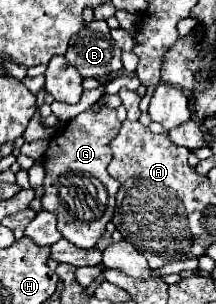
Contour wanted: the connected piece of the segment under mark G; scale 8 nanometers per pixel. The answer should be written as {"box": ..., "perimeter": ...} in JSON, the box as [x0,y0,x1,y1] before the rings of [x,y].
{"box":[43,105,121,247],"perimeter":[[[91,105],[87,111],[79,113],[75,119],[71,119],[69,123],[65,123],[63,133],[57,135],[51,143],[55,143],[55,149],[51,151],[51,155],[47,155],[43,159],[43,167],[45,167],[45,181],[43,181],[43,209],[51,211],[57,217],[57,225],[59,225],[59,233],[69,239],[71,243],[75,243],[77,247],[95,247],[95,243],[99,241],[99,237],[105,233],[105,225],[111,221],[113,217],[113,209],[115,209],[115,193],[119,189],[119,183],[107,173],[107,165],[111,163],[111,149],[109,149],[109,141],[113,139],[113,135],[117,135],[121,123],[115,115],[113,107],[107,105],[99,105],[99,111],[93,111],[95,105]]]}

